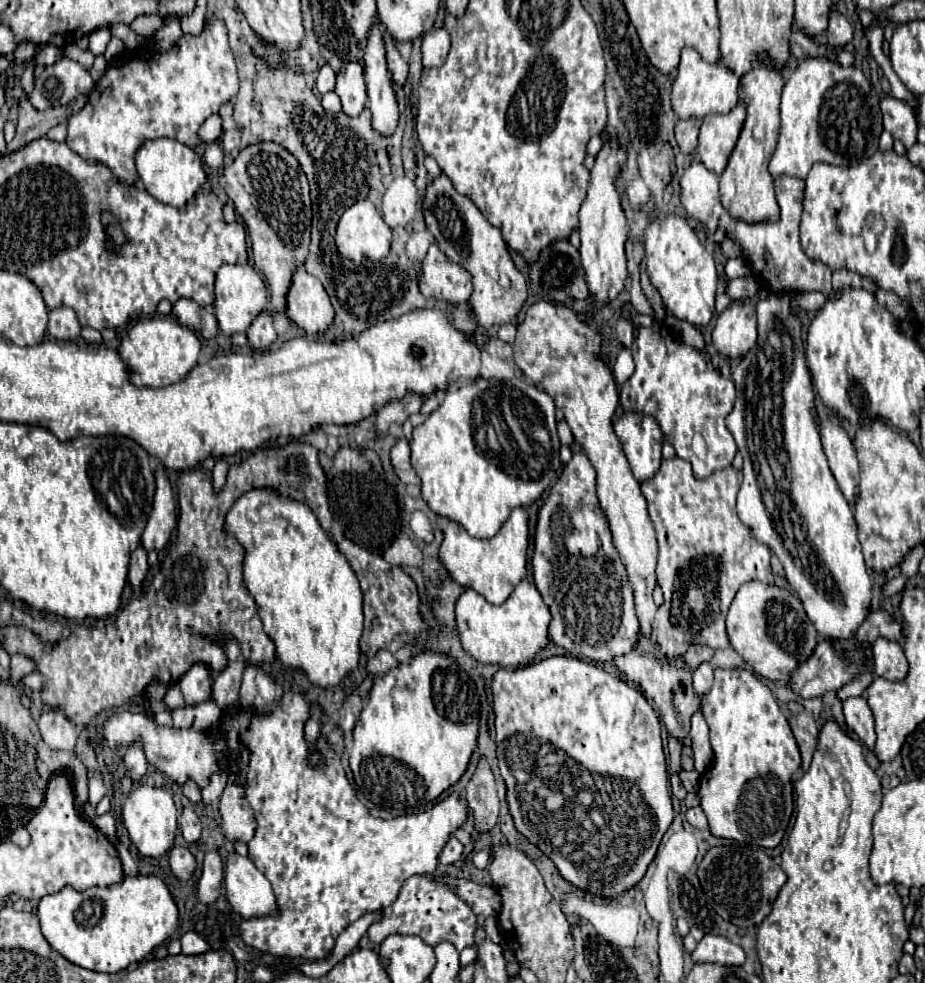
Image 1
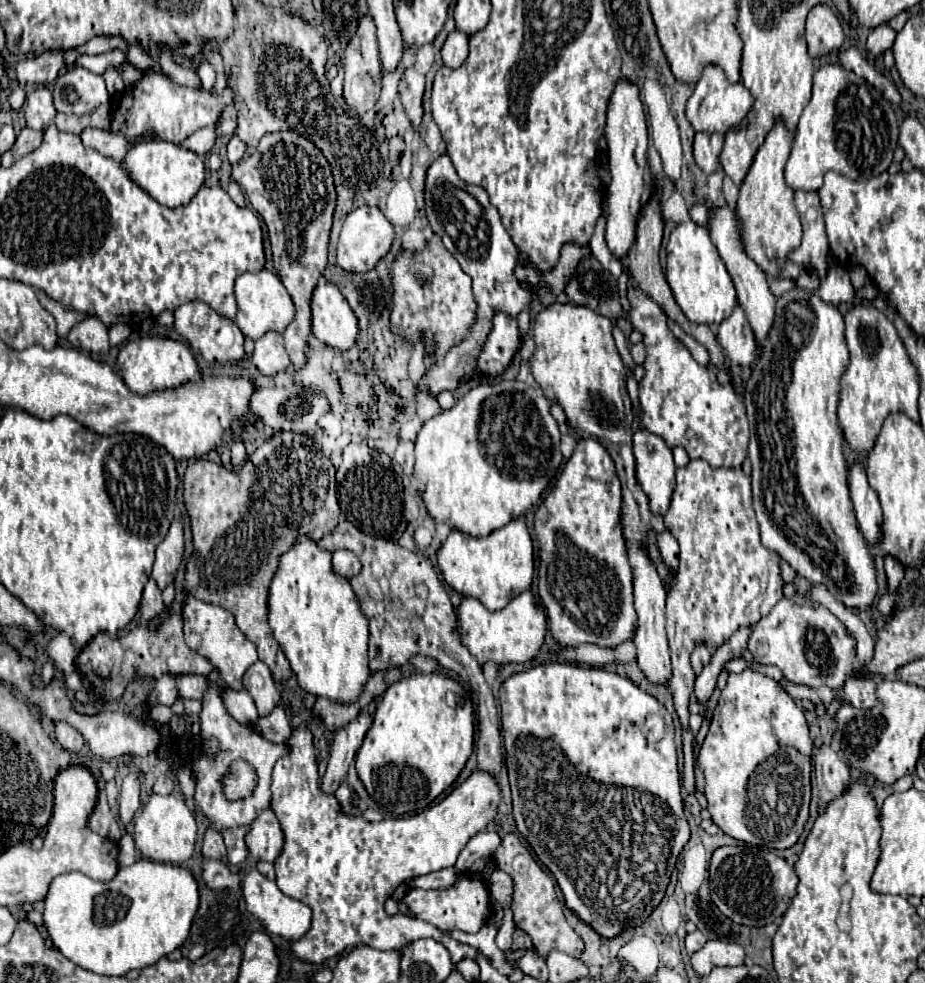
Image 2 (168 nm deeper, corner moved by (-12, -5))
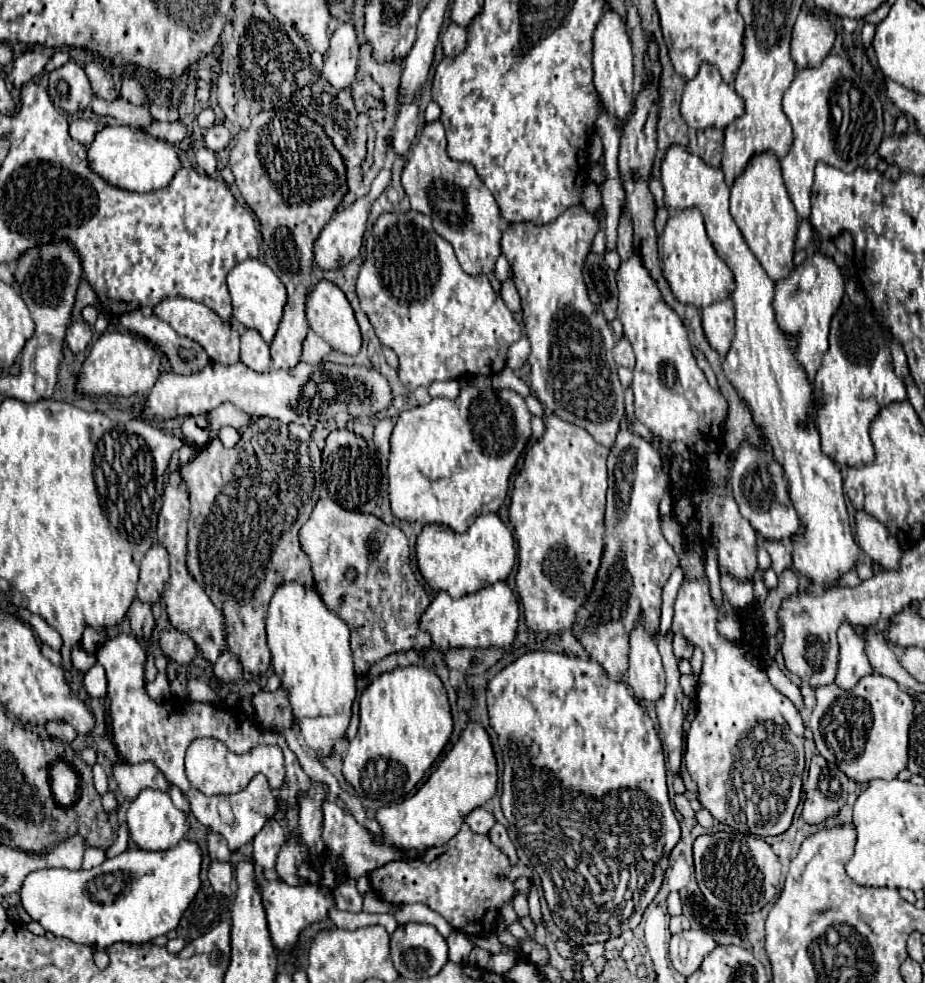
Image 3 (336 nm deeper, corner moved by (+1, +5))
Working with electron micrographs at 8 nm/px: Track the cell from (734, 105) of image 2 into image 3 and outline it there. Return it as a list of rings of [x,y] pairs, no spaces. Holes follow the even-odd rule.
[[[703,64],[699,68],[699,74],[687,82],[685,92],[683,92],[683,100],[681,100],[681,114],[685,118],[685,122],[689,126],[693,126],[695,130],[705,130],[705,128],[727,128],[733,120],[737,120],[741,114],[745,112],[743,100],[741,96],[737,96],[737,92],[723,82],[719,70],[711,64]]]

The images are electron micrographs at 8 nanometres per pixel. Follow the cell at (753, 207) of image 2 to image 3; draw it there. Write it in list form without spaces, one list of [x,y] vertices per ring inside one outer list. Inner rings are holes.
[[[763,152],[755,156],[745,172],[731,186],[731,216],[769,278],[775,282],[787,278],[793,270],[797,212],[785,190],[781,166],[773,152]]]

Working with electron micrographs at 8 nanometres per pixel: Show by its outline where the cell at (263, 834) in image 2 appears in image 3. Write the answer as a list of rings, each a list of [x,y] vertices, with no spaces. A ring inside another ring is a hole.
[[[269,820],[269,824],[265,824],[265,828],[253,838],[253,862],[265,870],[271,870],[275,866],[277,854],[281,850],[281,846],[285,844],[285,832],[287,826],[285,822],[277,822]]]

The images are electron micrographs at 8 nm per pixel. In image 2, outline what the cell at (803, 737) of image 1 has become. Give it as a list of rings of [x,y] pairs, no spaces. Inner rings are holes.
[[[828,744],[818,746],[814,750],[812,760],[816,781],[820,787],[820,798],[826,804],[826,802],[838,798],[838,794],[842,794],[842,790],[846,790],[846,786],[850,782],[850,770]]]

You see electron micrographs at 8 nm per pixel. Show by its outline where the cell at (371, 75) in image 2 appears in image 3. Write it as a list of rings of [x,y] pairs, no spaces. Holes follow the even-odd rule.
[[[351,24],[339,26],[329,40],[329,50],[323,54],[323,78],[335,88],[347,88],[357,74],[359,48],[355,46],[357,32]]]

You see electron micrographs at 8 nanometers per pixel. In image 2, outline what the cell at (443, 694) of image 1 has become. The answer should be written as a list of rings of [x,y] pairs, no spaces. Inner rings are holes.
[[[414,672],[388,686],[374,724],[356,754],[356,770],[370,798],[392,816],[414,816],[448,790],[474,748],[472,692],[454,678]]]

